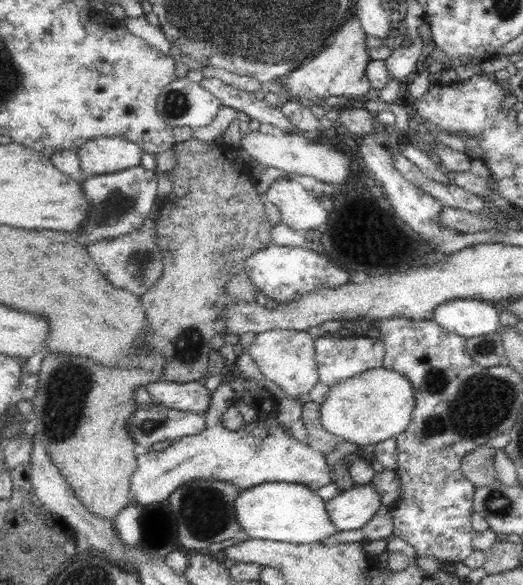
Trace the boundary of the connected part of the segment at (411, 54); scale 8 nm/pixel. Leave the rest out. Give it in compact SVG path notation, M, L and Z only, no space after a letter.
M417 37L408 47L399 46L386 59L389 80L403 81L413 70L423 67L428 53L423 45L423 39Z

